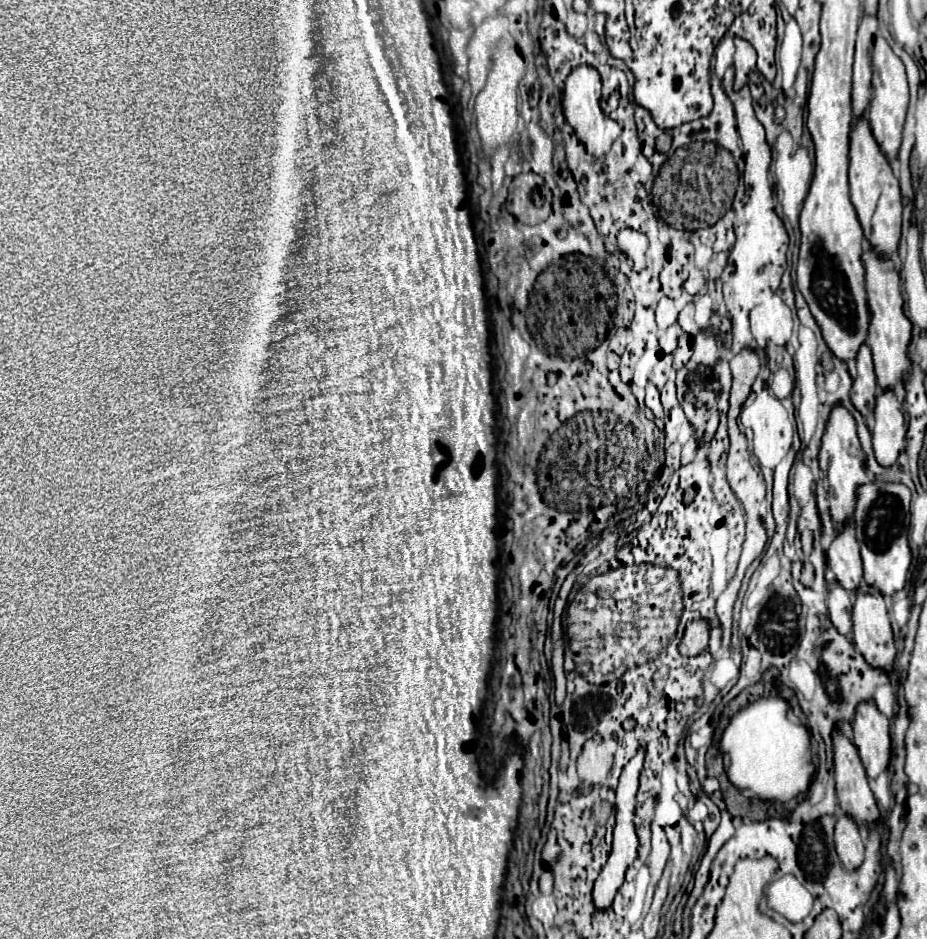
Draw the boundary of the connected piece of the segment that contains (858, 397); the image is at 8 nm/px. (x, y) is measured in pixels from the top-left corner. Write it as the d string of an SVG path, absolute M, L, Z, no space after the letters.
M865 343L863 347L859 347L855 361L857 361L857 379L853 381L851 387L851 401L861 411L861 415L869 421L869 417L873 417L873 407L875 407L877 379L873 371L871 349Z

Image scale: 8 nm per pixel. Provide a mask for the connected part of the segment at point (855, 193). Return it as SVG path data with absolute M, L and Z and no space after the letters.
M861 115L851 125L849 137L849 195L855 205L857 217L865 231L867 243L883 257L891 257L899 245L901 237L901 209L903 199L899 193L899 181L893 175L889 159L879 151L875 137L871 135L871 127L867 117Z

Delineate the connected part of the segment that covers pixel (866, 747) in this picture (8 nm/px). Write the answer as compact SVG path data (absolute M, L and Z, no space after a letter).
M859 703L853 719L855 737L853 743L859 749L863 767L869 777L877 779L887 771L891 737L889 737L889 719L877 709L875 703Z

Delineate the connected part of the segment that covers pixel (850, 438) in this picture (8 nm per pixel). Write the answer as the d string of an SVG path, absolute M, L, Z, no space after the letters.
M835 405L831 409L823 439L821 439L821 451L819 451L819 463L821 469L825 471L823 485L827 489L827 501L831 505L831 515L837 527L841 527L841 521L847 521L853 517L855 509L855 489L857 485L867 483L867 473L865 473L865 455L861 451L861 443L857 437L857 423L855 417L843 407Z

